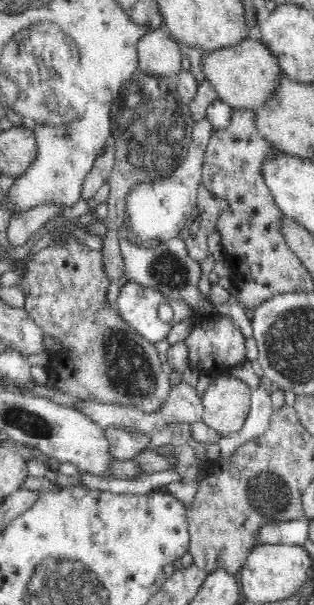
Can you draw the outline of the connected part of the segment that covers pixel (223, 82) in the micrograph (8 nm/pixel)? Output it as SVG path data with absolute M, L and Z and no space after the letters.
M253 35L232 48L214 50L204 55L199 62L201 62L199 66L205 80L213 85L217 98L234 109L244 108L253 111L254 107L260 107L262 103L268 102L268 98L276 92L280 84L282 72L280 64L257 35Z

